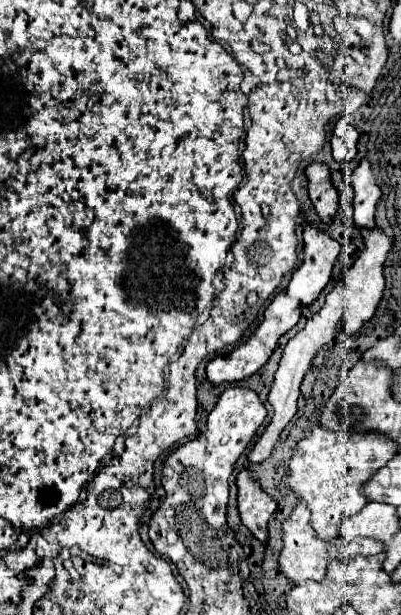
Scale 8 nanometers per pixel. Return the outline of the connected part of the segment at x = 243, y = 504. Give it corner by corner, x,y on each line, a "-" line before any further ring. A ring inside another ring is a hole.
242,470
236,476
236,486
238,486
238,514
242,524
252,532
254,538
266,544
268,538
266,524
270,516
276,512
276,502
254,482
250,470

